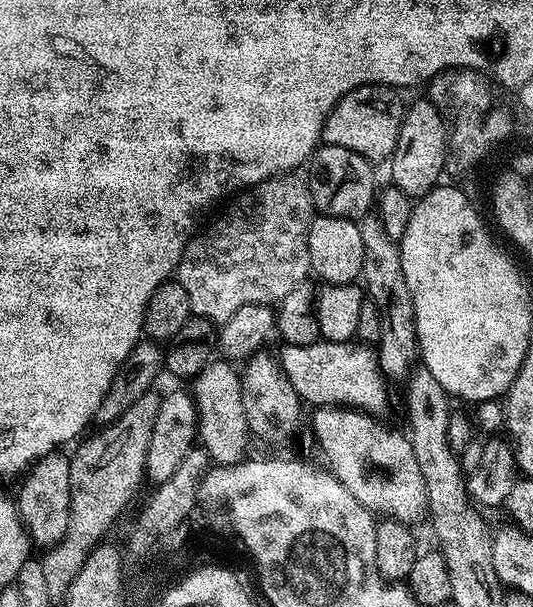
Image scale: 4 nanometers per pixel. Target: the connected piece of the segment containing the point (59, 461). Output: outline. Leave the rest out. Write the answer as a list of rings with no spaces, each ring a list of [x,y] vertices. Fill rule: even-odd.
[[[61,449],[49,450],[30,463],[21,479],[22,487],[16,493],[18,514],[26,526],[31,543],[35,547],[48,548],[52,546],[68,526],[70,514],[70,459],[71,455],[61,454]]]

